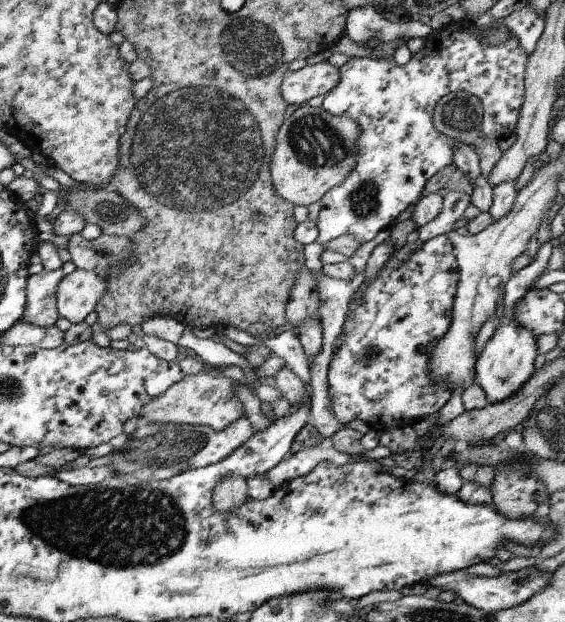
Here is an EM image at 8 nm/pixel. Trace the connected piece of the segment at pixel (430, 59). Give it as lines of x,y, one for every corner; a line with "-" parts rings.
465,20
450,23
441,30
431,30
425,37
422,48
413,54
404,66
396,66
394,61
381,61
370,57
351,57
338,69
336,86
328,91
321,103
321,109
334,116
355,121
355,165
335,187
329,188
317,200
319,211
315,225
318,244
340,235
350,235
359,244
372,240
379,230
392,227
392,221
414,204
426,181
434,173
453,162
454,140
436,132
431,118
435,104
448,93
462,91
474,95
481,104
481,137
500,140
514,134
520,107
523,101
523,72
525,58
517,38
511,34
508,40
499,45
488,46
479,38
479,32
489,26
472,26

